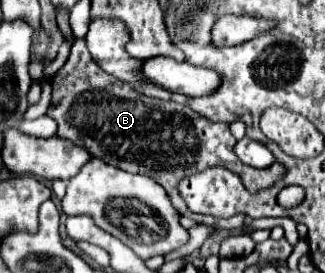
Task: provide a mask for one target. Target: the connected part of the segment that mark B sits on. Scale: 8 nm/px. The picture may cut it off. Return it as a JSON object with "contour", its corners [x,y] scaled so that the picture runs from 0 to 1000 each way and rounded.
{"contour":[[[225,154],[200,242],[169,271],[163,359],[145,425],[182,454],[182,498],[268,542],[292,579],[311,579],[317,593],[385,630],[452,637],[471,652],[508,689],[532,755],[563,791],[575,791],[575,755],[545,703],[545,667],[563,637],[600,630],[606,615],[698,608],[748,652],[760,703],[815,696],[883,630],[883,615],[858,593],[822,623],[791,623],[748,601],[717,557],[729,513],[711,491],[705,454],[649,447],[606,425],[594,403],[563,403],[557,388],[458,359],[385,300],[354,300],[354,286],[335,286],[317,256],[305,256],[262,154]]]}

